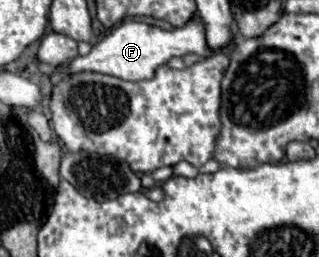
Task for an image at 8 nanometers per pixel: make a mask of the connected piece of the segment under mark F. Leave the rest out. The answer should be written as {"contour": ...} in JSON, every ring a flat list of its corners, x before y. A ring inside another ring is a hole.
{"contour":[[198,19,188,21,180,29,164,31,158,27,150,27,142,21,124,21,120,27,116,25,100,43,92,47,92,51,86,57,76,57,68,67,66,73,82,73,82,71,92,71,92,73,102,73,102,75,112,75,124,81,142,81,142,79,152,79,156,69,166,65,172,57,182,57,186,53,198,53,202,57,212,55,204,41,204,25]]}

